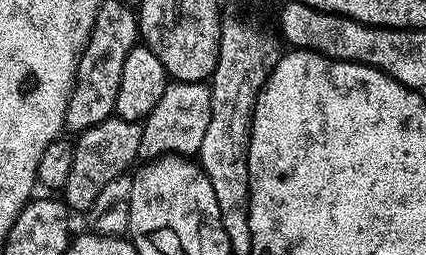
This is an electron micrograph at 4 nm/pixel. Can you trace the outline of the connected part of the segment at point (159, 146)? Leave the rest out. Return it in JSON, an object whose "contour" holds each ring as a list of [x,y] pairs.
{"contour":[[[168,82],[161,101],[157,101],[147,118],[142,120],[141,145],[139,159],[150,161],[163,155],[198,156],[201,141],[205,141],[205,129],[209,129],[211,120],[211,88],[206,82],[180,83]]]}

